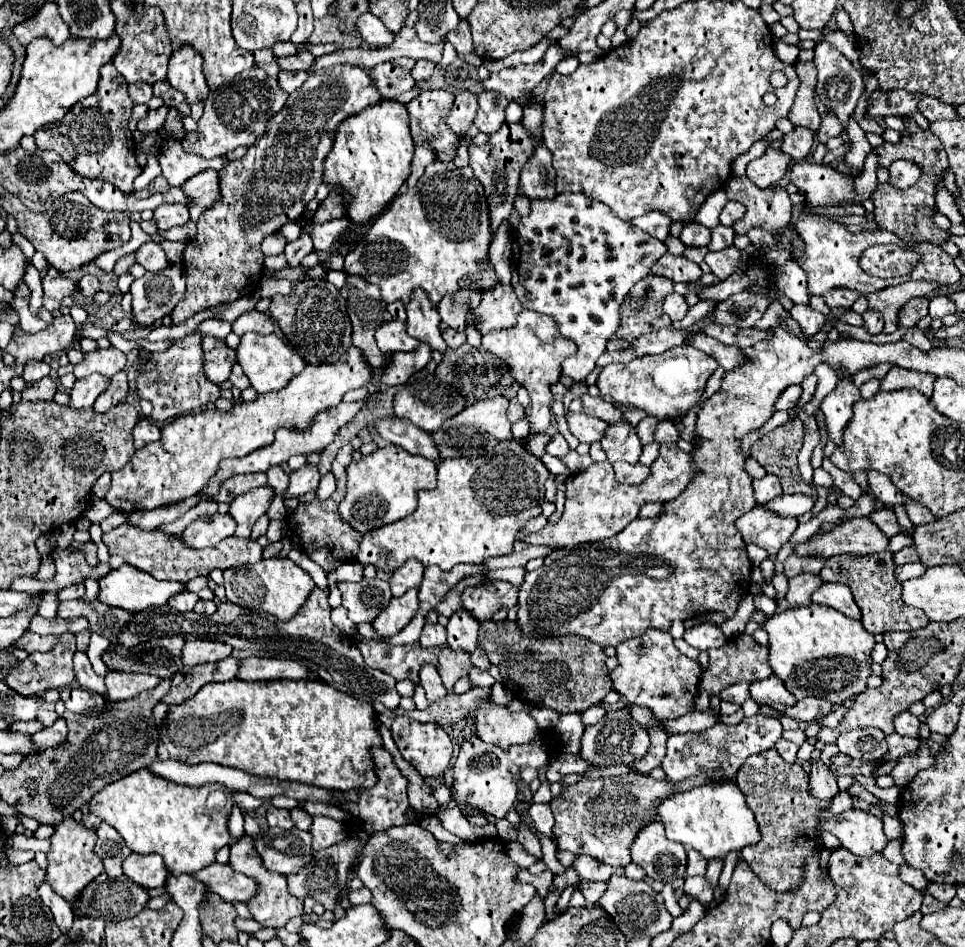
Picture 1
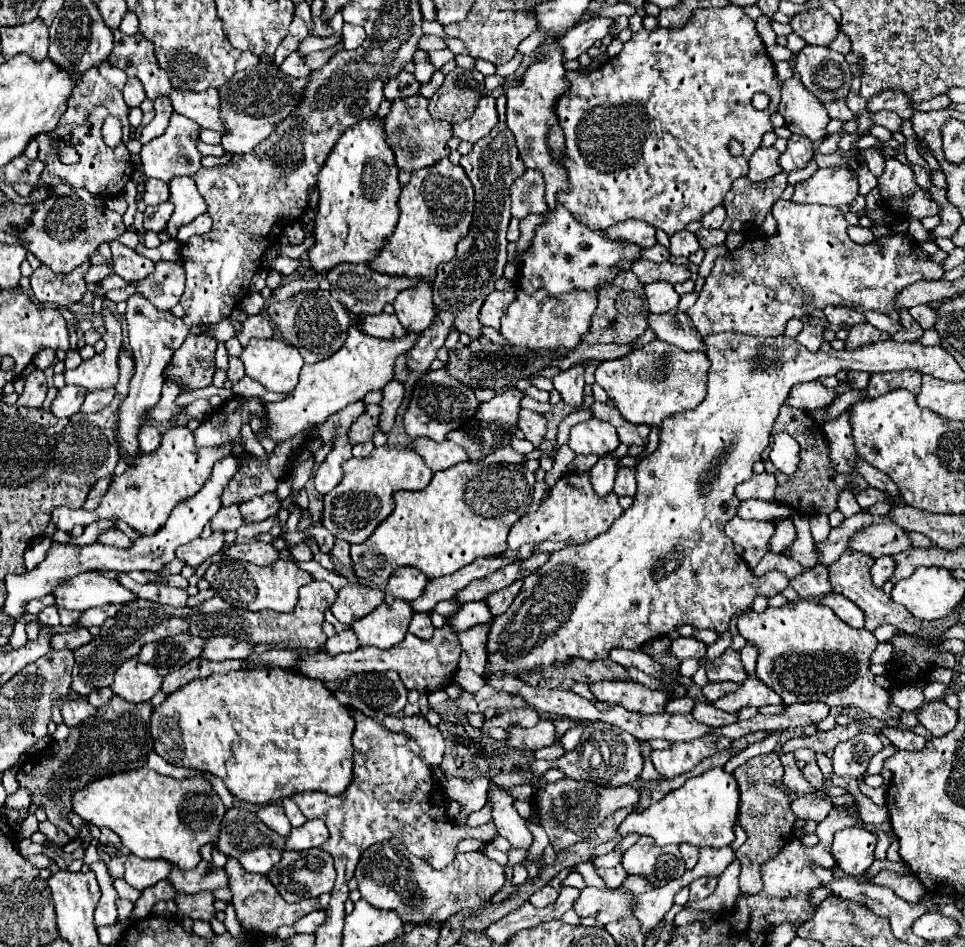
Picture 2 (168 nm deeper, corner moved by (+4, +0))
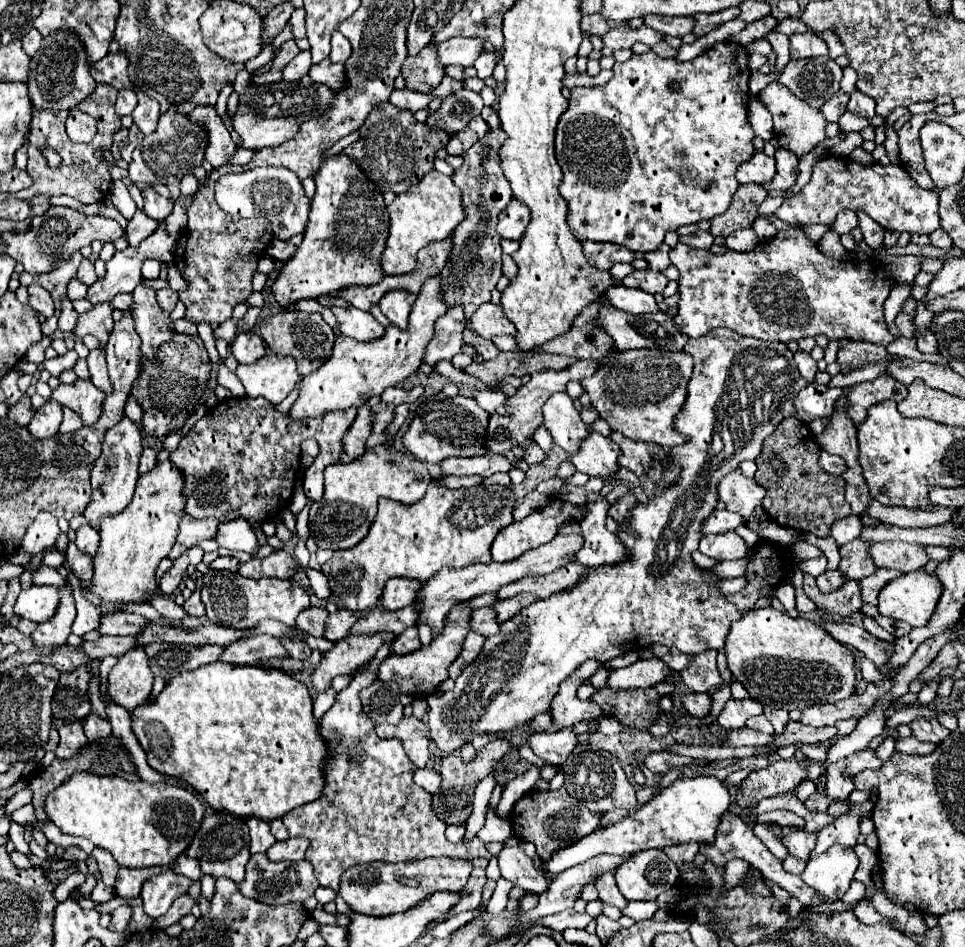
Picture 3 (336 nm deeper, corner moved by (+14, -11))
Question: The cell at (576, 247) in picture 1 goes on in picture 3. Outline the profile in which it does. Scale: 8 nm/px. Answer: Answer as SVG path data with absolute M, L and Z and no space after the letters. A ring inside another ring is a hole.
M554 394L544 404L544 426L552 434L554 442L566 450L568 454L574 454L580 450L580 444L590 434L588 426L582 422L580 412L574 408L568 394Z

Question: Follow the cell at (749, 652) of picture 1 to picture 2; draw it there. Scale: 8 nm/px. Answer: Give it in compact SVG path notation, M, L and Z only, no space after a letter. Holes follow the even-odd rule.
M728 647L720 657L706 661L706 675L708 675L708 681L712 683L718 683L718 681L742 683L748 677L740 661L740 653L734 651L732 647Z

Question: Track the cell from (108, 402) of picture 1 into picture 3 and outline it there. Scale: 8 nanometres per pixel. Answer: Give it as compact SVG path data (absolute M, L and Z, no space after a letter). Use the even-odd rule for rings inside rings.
M62 408L62 424L60 424L60 434L68 434L74 432L78 428L82 428L82 420L78 420L78 416L74 416L74 412L70 412L70 408Z

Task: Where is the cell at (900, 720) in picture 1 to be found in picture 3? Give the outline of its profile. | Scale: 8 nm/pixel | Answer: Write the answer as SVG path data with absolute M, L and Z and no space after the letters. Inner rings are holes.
M772 606L744 612L726 636L724 652L736 682L748 690L752 700L772 708L796 710L834 704L856 692L856 660L852 652L836 642L820 624L802 616L790 618Z

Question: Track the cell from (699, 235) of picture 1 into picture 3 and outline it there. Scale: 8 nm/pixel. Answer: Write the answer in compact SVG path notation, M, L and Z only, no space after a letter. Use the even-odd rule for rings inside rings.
M666 244L658 246L654 252L646 252L644 260L648 262L648 268L650 268L650 270L658 270L658 272L664 272L664 270L670 266L670 260L668 260L668 252L670 252L670 246L666 246Z

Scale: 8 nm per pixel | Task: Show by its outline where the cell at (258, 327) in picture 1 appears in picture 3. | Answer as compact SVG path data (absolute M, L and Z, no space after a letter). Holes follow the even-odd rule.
M240 332L230 344L230 352L240 364L252 364L266 354L264 340L254 332Z

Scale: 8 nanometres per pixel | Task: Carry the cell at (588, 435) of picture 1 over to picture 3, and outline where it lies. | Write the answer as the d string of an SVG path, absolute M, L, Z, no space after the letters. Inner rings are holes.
M592 432L582 442L580 452L570 456L570 460L580 472L602 478L604 484L618 484L618 480L614 478L616 472L620 470L618 456L620 456L620 448L616 442L612 442L610 438L604 438L598 432Z

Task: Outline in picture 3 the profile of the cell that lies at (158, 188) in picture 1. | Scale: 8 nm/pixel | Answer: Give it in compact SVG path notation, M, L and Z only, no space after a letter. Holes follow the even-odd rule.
M152 188L144 190L142 196L144 196L144 212L148 216L152 216L154 220L162 222L172 212L172 208L174 208L174 200L156 194Z

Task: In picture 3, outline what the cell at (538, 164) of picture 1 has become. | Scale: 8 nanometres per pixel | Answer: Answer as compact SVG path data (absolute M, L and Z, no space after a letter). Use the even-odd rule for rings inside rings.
M512 200L498 216L498 228L496 228L498 234L508 240L520 240L530 220L528 214L530 210L524 204L518 204L518 200Z

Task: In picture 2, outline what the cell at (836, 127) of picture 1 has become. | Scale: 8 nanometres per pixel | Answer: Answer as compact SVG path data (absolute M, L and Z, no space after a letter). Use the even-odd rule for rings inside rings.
M832 101L832 103L826 103L824 107L826 107L830 119L840 119L842 123L846 123L854 117L854 113L848 109L846 101Z

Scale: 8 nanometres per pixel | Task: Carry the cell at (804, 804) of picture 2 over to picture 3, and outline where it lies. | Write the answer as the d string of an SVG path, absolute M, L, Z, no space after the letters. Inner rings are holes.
M800 828L798 832L788 834L788 836L782 840L782 844L786 846L786 850L788 850L790 856L796 856L796 858L808 862L808 860L810 860L810 852L812 852L814 846L816 846L816 836L810 836L804 828Z

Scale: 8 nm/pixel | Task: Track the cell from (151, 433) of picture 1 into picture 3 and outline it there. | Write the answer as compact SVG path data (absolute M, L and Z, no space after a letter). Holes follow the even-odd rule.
M144 448L142 458L140 458L140 468L138 468L138 472L140 472L140 474L146 474L146 472L150 472L154 466L156 466L156 452L150 450L150 448Z

